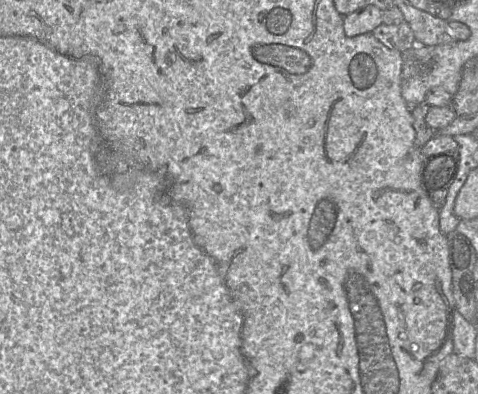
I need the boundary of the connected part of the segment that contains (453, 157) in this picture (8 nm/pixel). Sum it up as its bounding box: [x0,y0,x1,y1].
[423,149,458,209]

